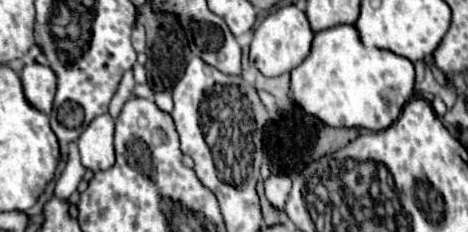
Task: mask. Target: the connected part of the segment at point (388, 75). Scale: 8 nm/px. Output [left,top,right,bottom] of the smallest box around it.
[289,26,415,130]

